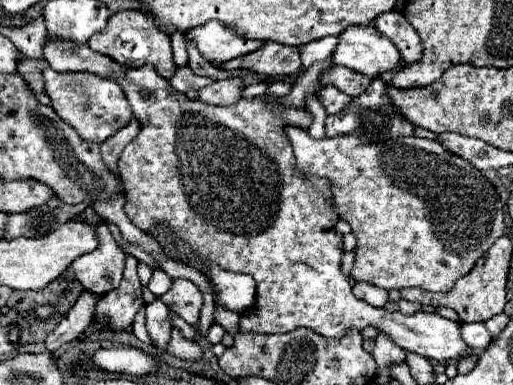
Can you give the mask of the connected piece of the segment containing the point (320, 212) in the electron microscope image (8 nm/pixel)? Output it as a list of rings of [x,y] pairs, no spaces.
[[[47,36],[43,44],[43,58],[57,72],[89,72],[101,78],[111,78],[123,88],[131,110],[141,122],[139,136],[121,152],[119,158],[119,176],[127,196],[125,214],[141,230],[151,230],[157,222],[165,222],[173,234],[177,234],[195,250],[197,258],[213,260],[221,268],[243,272],[255,278],[257,306],[247,316],[241,316],[241,332],[279,334],[303,326],[327,338],[341,338],[349,330],[363,332],[363,328],[373,326],[377,332],[385,332],[393,344],[401,346],[403,350],[417,352],[427,360],[447,362],[471,354],[459,334],[457,322],[427,312],[387,312],[385,308],[369,306],[353,296],[351,280],[343,276],[339,268],[343,258],[343,234],[335,230],[339,216],[333,212],[329,180],[321,176],[305,176],[297,168],[293,146],[285,134],[285,126],[289,126],[287,120],[277,116],[275,110],[263,110],[263,104],[305,110],[309,96],[319,98],[321,74],[333,66],[331,56],[325,62],[317,62],[297,74],[289,94],[281,98],[241,98],[233,106],[211,106],[197,98],[191,100],[177,92],[169,80],[161,78],[153,66],[145,64],[143,68],[125,68],[109,56],[93,52],[87,44],[81,44],[81,48],[69,48],[69,44],[61,44],[61,40],[49,40]]]

